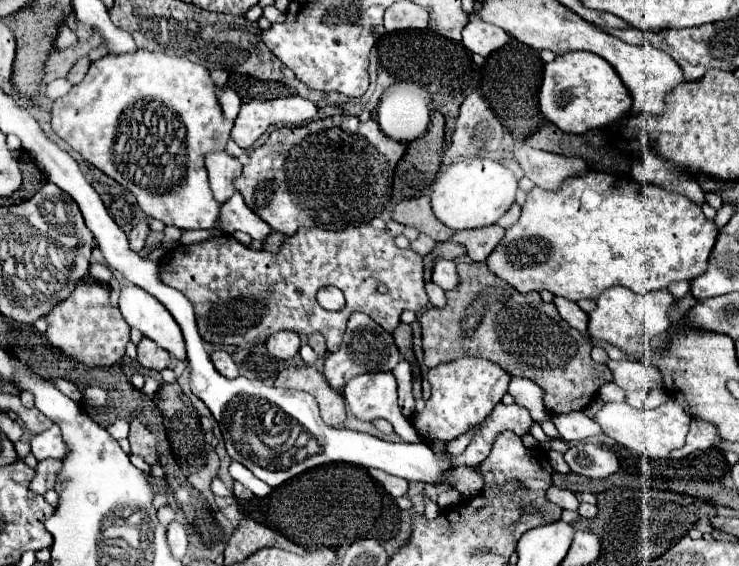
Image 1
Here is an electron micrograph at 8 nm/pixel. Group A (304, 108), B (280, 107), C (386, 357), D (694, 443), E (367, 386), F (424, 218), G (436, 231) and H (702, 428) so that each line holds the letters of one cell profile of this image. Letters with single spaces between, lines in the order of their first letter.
A B
C
D H
E
F G

